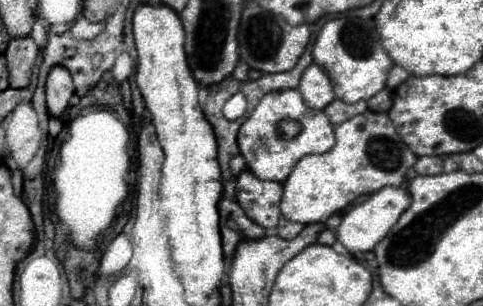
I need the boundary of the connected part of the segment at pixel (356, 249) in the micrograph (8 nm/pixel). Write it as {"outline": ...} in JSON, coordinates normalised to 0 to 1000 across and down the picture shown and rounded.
{"outline":[[[793,611],[776,631],[768,631],[756,657],[747,657],[743,670],[727,676],[710,716],[706,735],[694,755],[698,788],[727,827],[756,827],[756,820],[772,820],[772,807],[793,781],[793,768],[801,768],[801,755],[822,729],[826,703],[843,683],[843,663],[851,663],[851,650],[843,650],[843,624],[834,611]]]}

